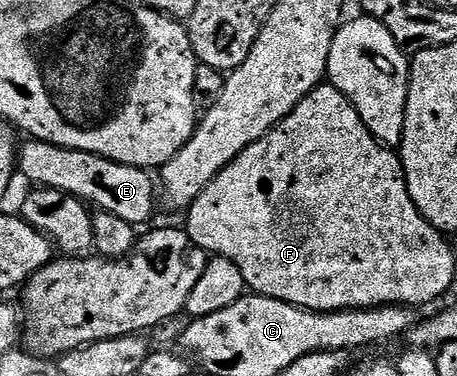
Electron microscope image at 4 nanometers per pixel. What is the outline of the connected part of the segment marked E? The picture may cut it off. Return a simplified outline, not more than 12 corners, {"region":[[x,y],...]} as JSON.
{"region":[[28,141],[18,171],[141,225],[156,185],[131,167]]}

